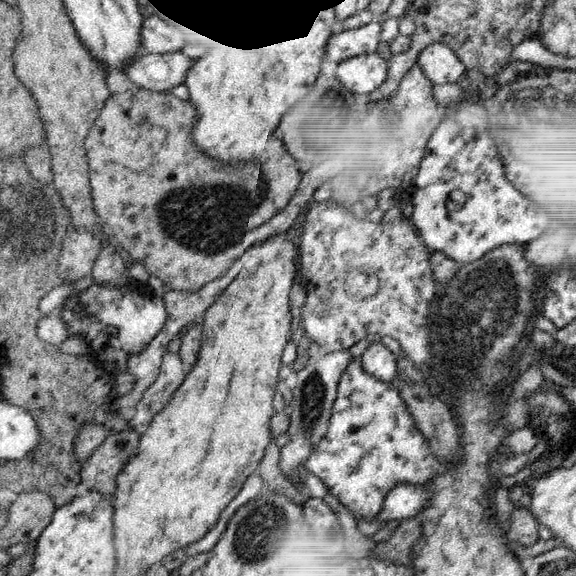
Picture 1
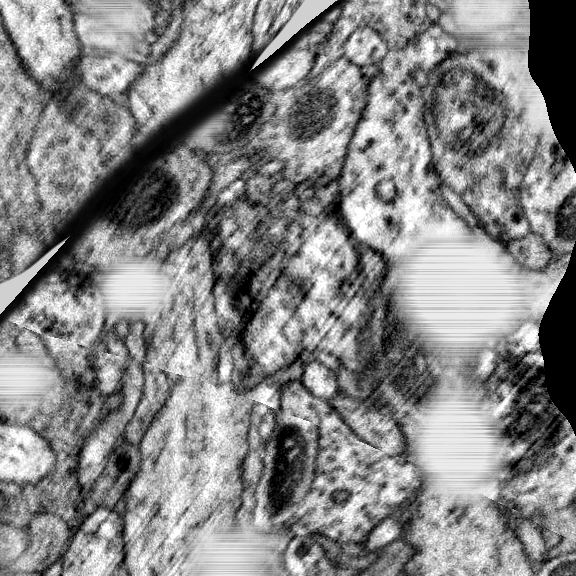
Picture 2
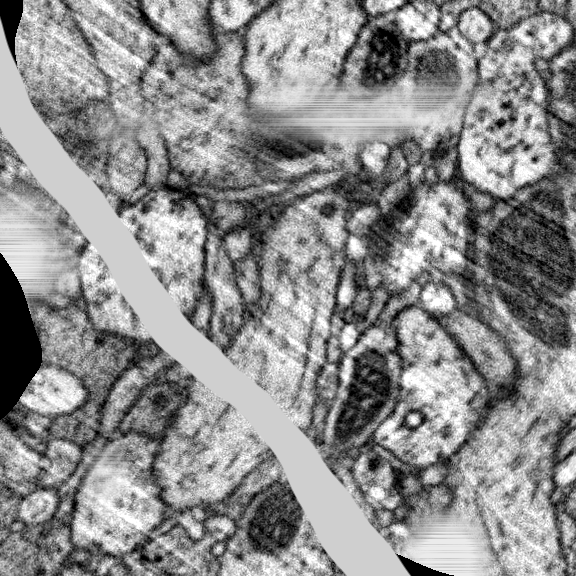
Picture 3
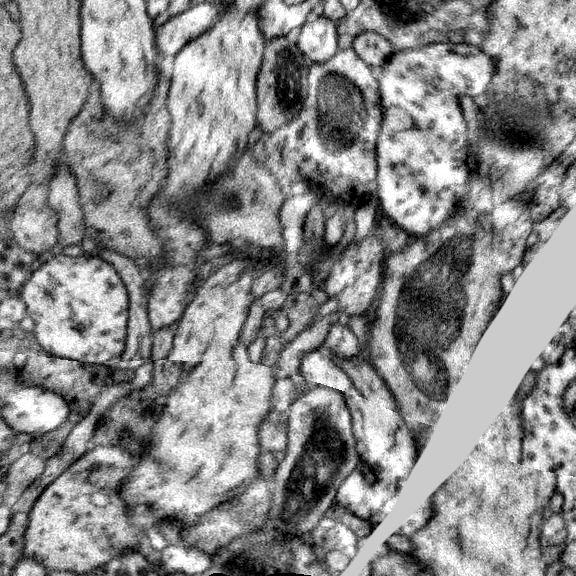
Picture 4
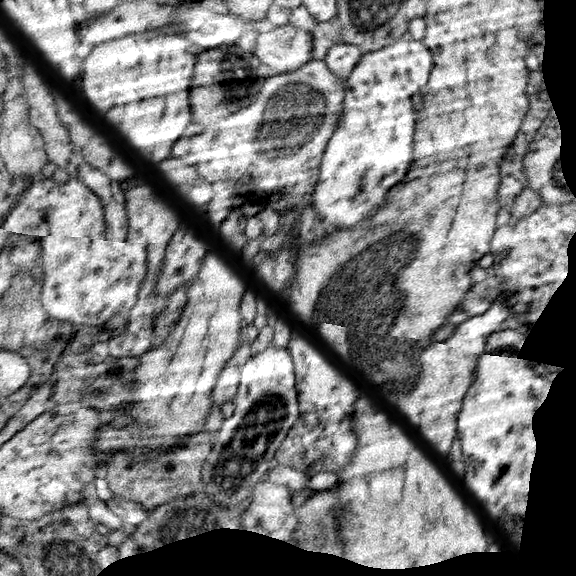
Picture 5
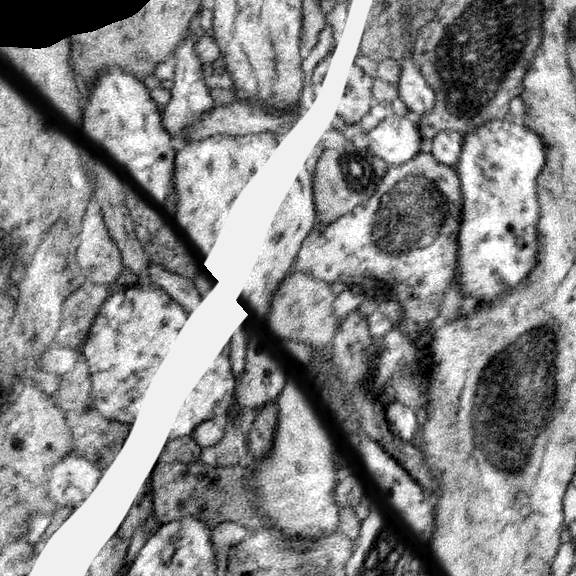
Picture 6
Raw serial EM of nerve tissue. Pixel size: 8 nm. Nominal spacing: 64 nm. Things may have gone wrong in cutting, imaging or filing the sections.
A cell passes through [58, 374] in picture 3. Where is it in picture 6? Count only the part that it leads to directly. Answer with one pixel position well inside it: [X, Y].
[76, 480]

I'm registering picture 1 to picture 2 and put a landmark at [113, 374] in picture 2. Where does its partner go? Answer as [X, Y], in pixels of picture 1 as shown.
[126, 364]

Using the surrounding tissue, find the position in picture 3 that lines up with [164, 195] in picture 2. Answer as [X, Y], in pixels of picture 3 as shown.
[305, 140]

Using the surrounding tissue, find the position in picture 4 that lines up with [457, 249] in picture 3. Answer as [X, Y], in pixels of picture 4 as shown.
[370, 296]

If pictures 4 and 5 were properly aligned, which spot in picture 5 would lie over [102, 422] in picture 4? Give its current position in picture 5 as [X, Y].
[62, 382]

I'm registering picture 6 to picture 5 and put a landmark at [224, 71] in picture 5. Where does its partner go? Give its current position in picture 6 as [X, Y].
[341, 172]

